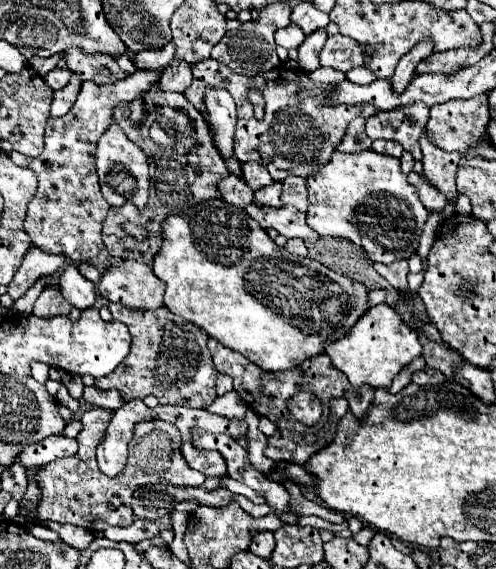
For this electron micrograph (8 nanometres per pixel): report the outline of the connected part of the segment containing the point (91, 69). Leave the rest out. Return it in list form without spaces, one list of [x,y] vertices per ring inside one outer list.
[[[72,48],[70,52],[64,54],[64,58],[70,72],[78,74],[82,82],[90,80],[98,86],[104,86],[104,84],[114,84],[124,78],[122,76],[124,72],[118,68],[116,60],[110,56],[86,56],[78,52],[78,48]]]

